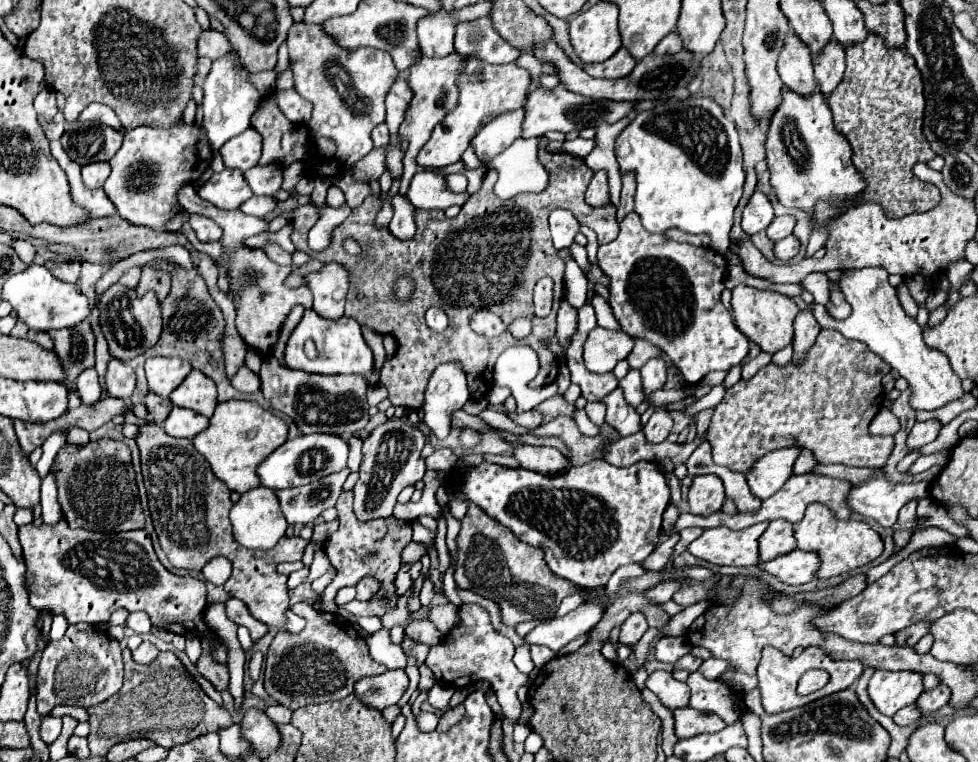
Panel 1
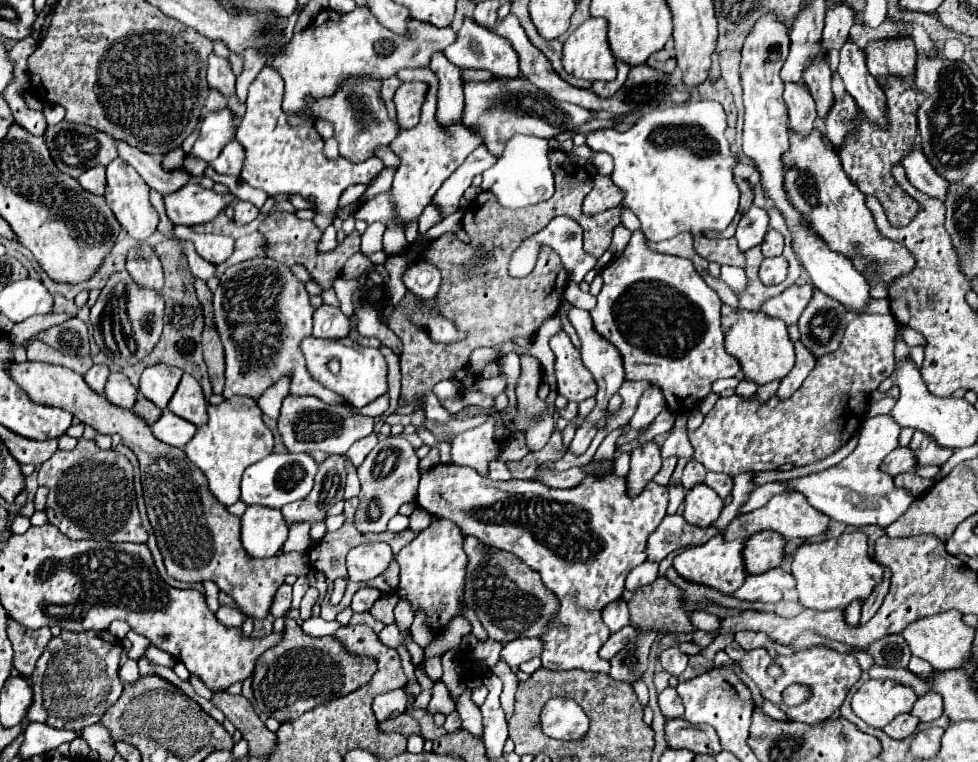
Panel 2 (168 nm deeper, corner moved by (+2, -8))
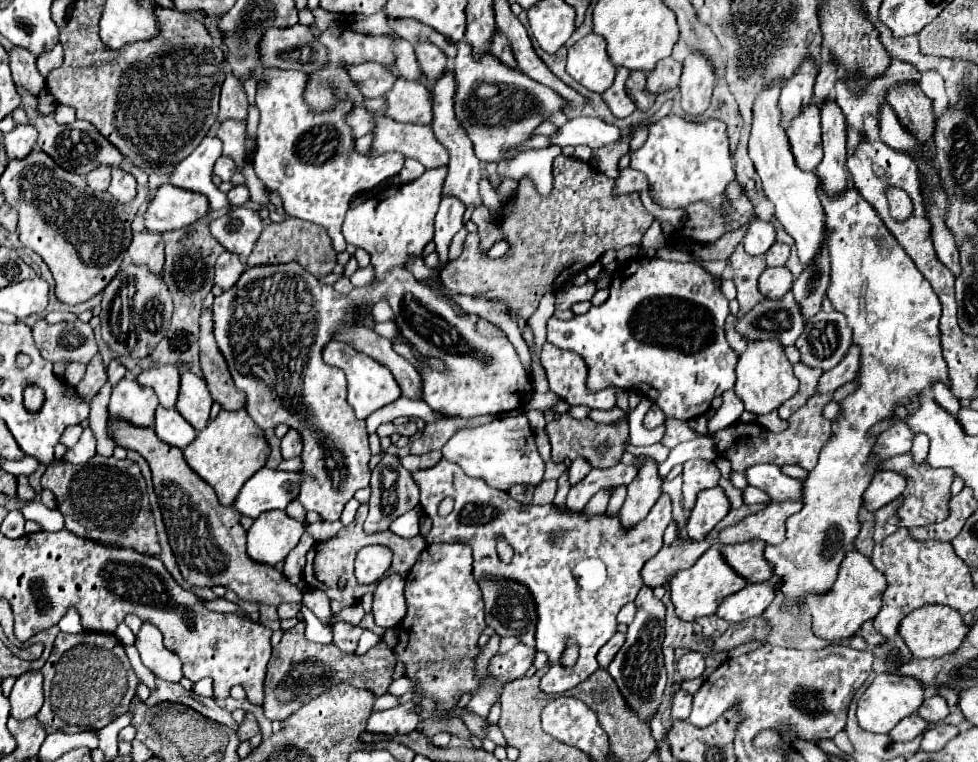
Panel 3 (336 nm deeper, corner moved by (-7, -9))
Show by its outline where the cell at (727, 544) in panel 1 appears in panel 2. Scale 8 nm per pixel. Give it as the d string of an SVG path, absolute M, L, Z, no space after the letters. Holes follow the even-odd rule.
M718 533L710 541L706 541L704 545L690 547L690 549L682 551L680 555L676 555L672 567L676 567L676 571L684 579L710 585L714 589L720 589L722 593L734 593L738 587L744 585L744 579L746 579L744 557L742 557L744 545L746 545L746 541L726 541L722 537L722 533Z

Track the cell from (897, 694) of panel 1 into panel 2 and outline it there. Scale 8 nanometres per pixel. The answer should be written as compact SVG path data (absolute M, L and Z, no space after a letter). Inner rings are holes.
M870 679L852 697L852 709L868 725L882 729L896 715L908 713L916 699L916 693L902 683Z

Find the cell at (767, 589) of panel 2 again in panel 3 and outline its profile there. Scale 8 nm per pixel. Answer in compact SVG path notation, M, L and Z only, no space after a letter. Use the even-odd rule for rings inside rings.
M767 582L747 584L739 592L727 596L719 604L715 616L723 618L727 622L743 622L747 618L761 616L763 610L771 604L773 596L775 596L775 588Z

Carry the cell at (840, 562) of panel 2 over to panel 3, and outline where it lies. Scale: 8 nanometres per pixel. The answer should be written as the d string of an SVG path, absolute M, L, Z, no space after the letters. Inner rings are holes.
M857 550L847 552L839 568L839 578L833 584L831 592L827 592L825 596L809 596L805 602L813 616L815 636L829 642L839 642L843 638L855 636L861 630L861 624L873 620L881 610L881 596L885 586L885 576L875 566L871 566L869 558L859 554Z

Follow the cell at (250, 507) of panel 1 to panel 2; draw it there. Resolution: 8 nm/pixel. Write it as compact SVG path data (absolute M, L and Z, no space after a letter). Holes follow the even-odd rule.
M250 505L242 515L242 545L250 557L272 557L288 539L288 523L278 509Z

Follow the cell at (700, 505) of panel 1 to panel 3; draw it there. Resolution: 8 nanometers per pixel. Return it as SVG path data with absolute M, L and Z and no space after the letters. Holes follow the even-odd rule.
M719 486L697 494L697 504L691 510L691 518L685 526L687 536L703 540L729 512L729 500Z

